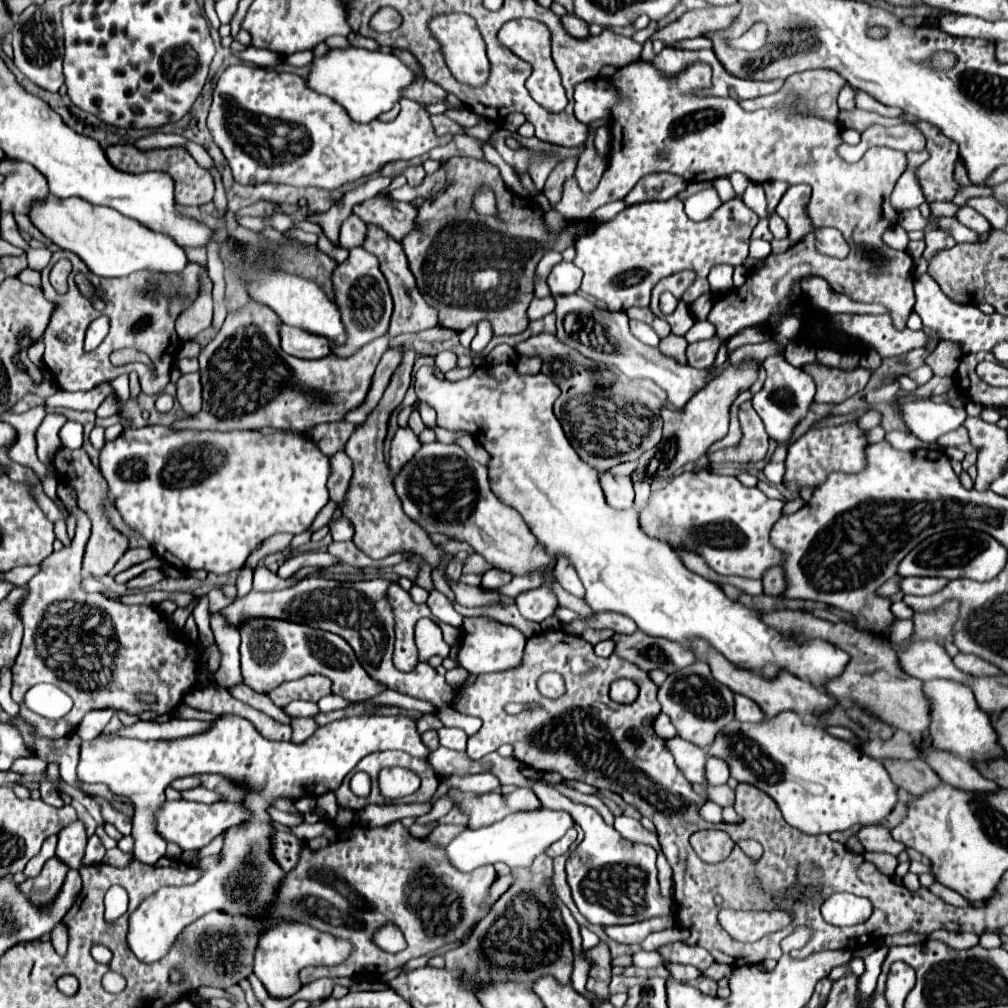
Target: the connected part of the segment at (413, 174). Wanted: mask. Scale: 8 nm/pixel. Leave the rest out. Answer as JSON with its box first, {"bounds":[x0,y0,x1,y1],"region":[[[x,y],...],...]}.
{"bounds":[405,165,425,183],"region":[[[411,165],[405,169],[405,177],[409,183],[421,183],[425,179],[425,171],[421,165]]]}

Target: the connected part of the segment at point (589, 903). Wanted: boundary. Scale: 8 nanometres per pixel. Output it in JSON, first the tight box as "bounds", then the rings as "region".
{"bounds":[529,777,673,925],"region":[[[531,777],[529,781],[533,793],[537,795],[543,807],[569,811],[575,823],[581,825],[581,829],[585,831],[585,839],[575,847],[575,851],[571,851],[565,871],[567,871],[567,883],[571,887],[573,901],[579,913],[589,923],[627,925],[627,923],[637,923],[651,917],[663,917],[673,913],[673,901],[663,899],[659,893],[657,867],[655,867],[657,853],[651,847],[623,839],[621,833],[615,831],[615,827],[609,827],[593,807],[571,801],[555,787],[543,783],[541,779]]]}

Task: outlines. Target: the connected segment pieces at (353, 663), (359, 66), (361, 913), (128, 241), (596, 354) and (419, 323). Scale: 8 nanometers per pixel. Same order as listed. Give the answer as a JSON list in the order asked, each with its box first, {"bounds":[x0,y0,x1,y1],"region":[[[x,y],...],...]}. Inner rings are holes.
[{"bounds":[241,619,381,701],"region":[[[253,619],[241,627],[241,671],[245,685],[257,693],[269,693],[283,681],[319,673],[331,679],[331,693],[349,701],[365,701],[381,693],[381,685],[367,677],[349,643],[329,631],[277,619]]]},{"bounds":[305,47,413,123],"region":[[[357,47],[329,49],[327,55],[311,61],[311,69],[305,79],[311,91],[331,97],[355,123],[369,123],[383,111],[389,111],[397,101],[401,101],[401,89],[409,85],[409,81],[413,81],[413,73],[395,55]]]},{"bounds":[267,821,495,985],"region":[[[399,821],[385,825],[385,827],[367,827],[367,825],[353,825],[351,827],[351,837],[345,839],[337,833],[329,835],[327,833],[303,841],[299,861],[293,871],[289,871],[283,881],[277,887],[275,899],[269,905],[269,915],[267,917],[281,917],[283,921],[295,921],[295,923],[307,923],[311,927],[317,927],[319,931],[327,931],[335,937],[345,937],[353,941],[355,951],[353,955],[335,967],[305,967],[299,973],[301,985],[307,985],[311,981],[317,981],[321,977],[353,977],[359,973],[371,973],[379,969],[381,973],[387,973],[391,969],[397,969],[405,965],[413,957],[427,955],[429,951],[435,951],[443,947],[445,943],[457,941],[465,937],[465,933],[471,931],[475,917],[479,917],[479,907],[483,897],[487,895],[487,889],[495,881],[495,869],[491,865],[477,867],[471,873],[463,873],[457,867],[453,867],[443,851],[441,845],[435,845],[429,839],[419,839],[409,833],[407,827],[403,827]],[[385,923],[395,923],[407,941],[407,949],[389,955],[381,949],[377,949],[371,941],[373,933],[385,925]]]},{"bounds":[29,195,187,277],"region":[[[47,195],[45,199],[33,201],[33,205],[29,209],[29,219],[51,243],[55,243],[59,249],[79,255],[85,261],[85,265],[99,277],[125,277],[125,275],[129,275],[133,271],[141,271],[141,269],[159,271],[159,273],[181,273],[187,265],[187,257],[185,257],[183,249],[169,235],[165,235],[161,231],[151,231],[145,225],[141,225],[139,221],[133,221],[133,219],[117,213],[115,209],[95,207],[87,201],[81,201],[79,197],[61,199],[55,195]]]},{"bounds":[555,293,711,407],"region":[[[573,293],[569,297],[555,297],[557,307],[557,339],[571,349],[579,351],[583,357],[603,363],[615,365],[623,371],[629,379],[651,379],[661,389],[667,391],[667,399],[675,407],[683,407],[693,395],[697,395],[703,387],[707,387],[707,373],[711,369],[693,369],[689,365],[681,365],[673,357],[663,355],[657,347],[645,345],[633,337],[629,331],[629,321],[625,311],[607,311],[595,307],[591,301],[583,299],[581,295]]]},{"bounds":[363,225,437,337],"region":[[[369,225],[369,231],[367,231],[367,239],[363,243],[363,249],[369,251],[369,253],[373,253],[379,259],[381,273],[385,275],[385,279],[389,283],[389,289],[391,289],[395,311],[393,311],[393,317],[391,317],[389,335],[391,337],[397,337],[397,335],[403,335],[403,333],[417,333],[421,329],[435,327],[437,325],[437,309],[429,307],[429,303],[421,295],[421,291],[417,289],[415,277],[409,271],[409,263],[407,263],[407,257],[403,253],[401,243],[393,241],[393,237],[389,237],[383,229],[377,229],[375,225]]]}]

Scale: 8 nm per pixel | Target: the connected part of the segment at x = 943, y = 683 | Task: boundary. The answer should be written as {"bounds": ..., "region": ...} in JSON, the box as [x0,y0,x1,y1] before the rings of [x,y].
{"bounds":[923,679,1003,761],"region":[[[933,679],[923,683],[923,693],[929,699],[931,707],[931,725],[929,735],[933,737],[933,745],[937,749],[955,753],[963,759],[971,761],[987,761],[1003,757],[1003,749],[997,745],[997,733],[991,727],[989,715],[983,713],[967,685],[947,679]]]}

